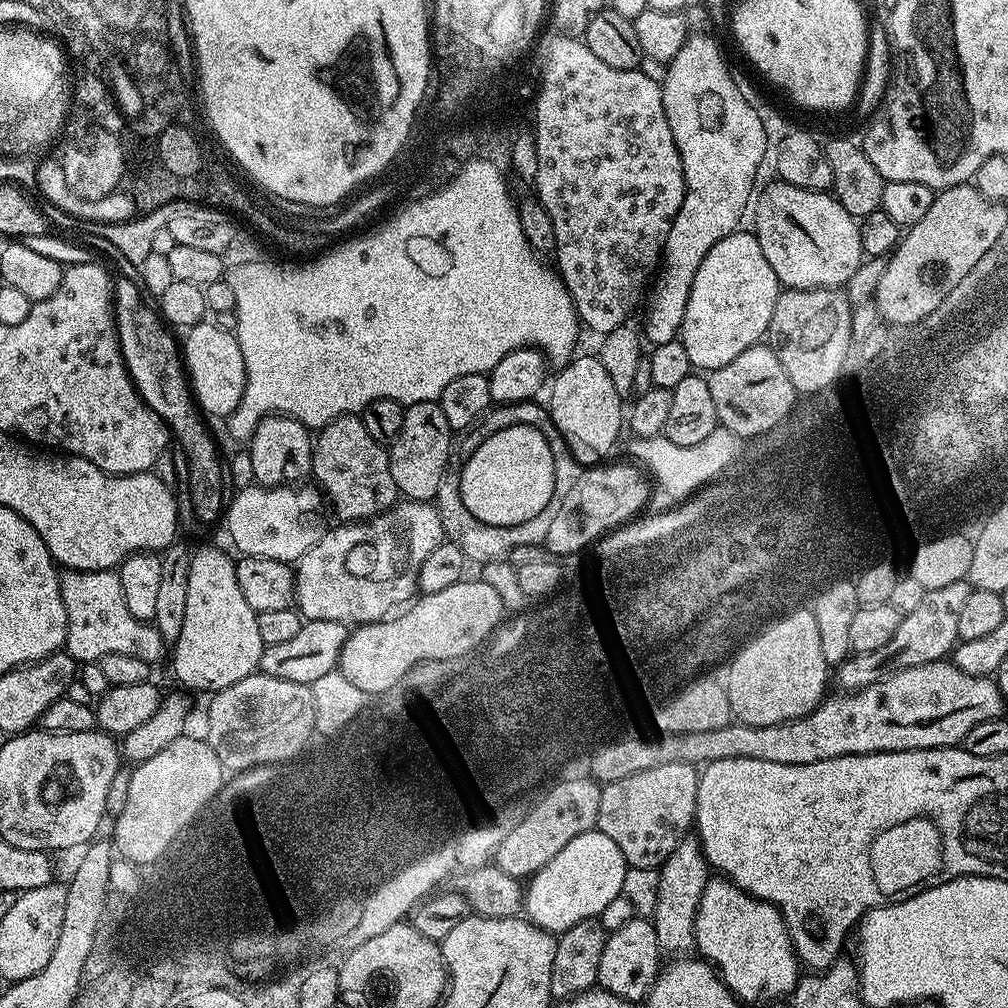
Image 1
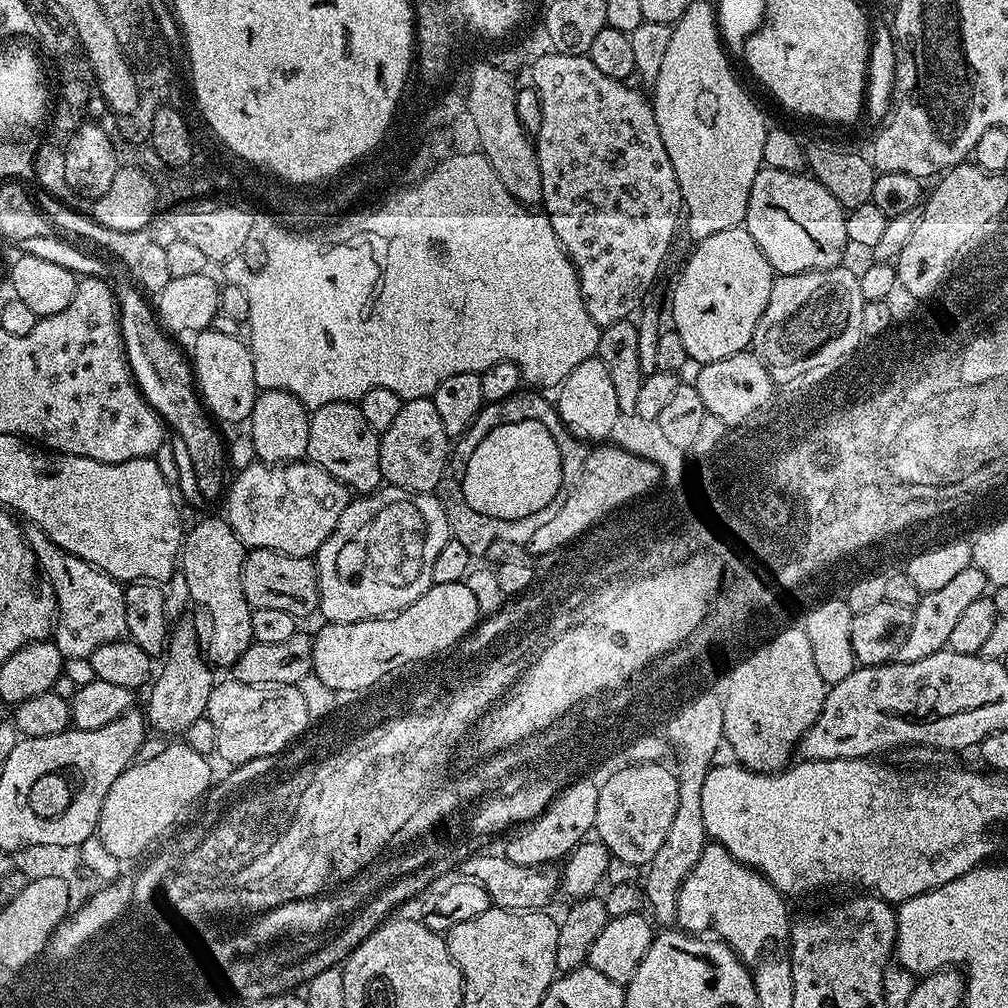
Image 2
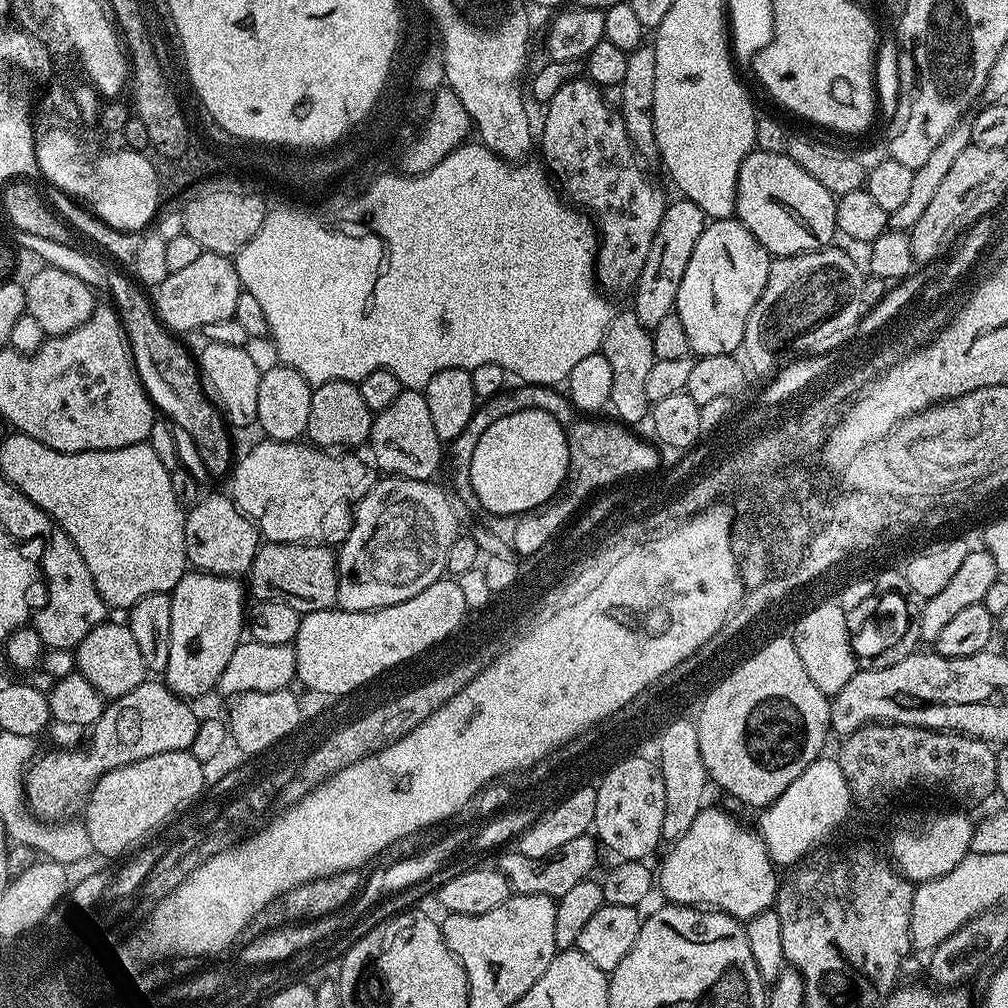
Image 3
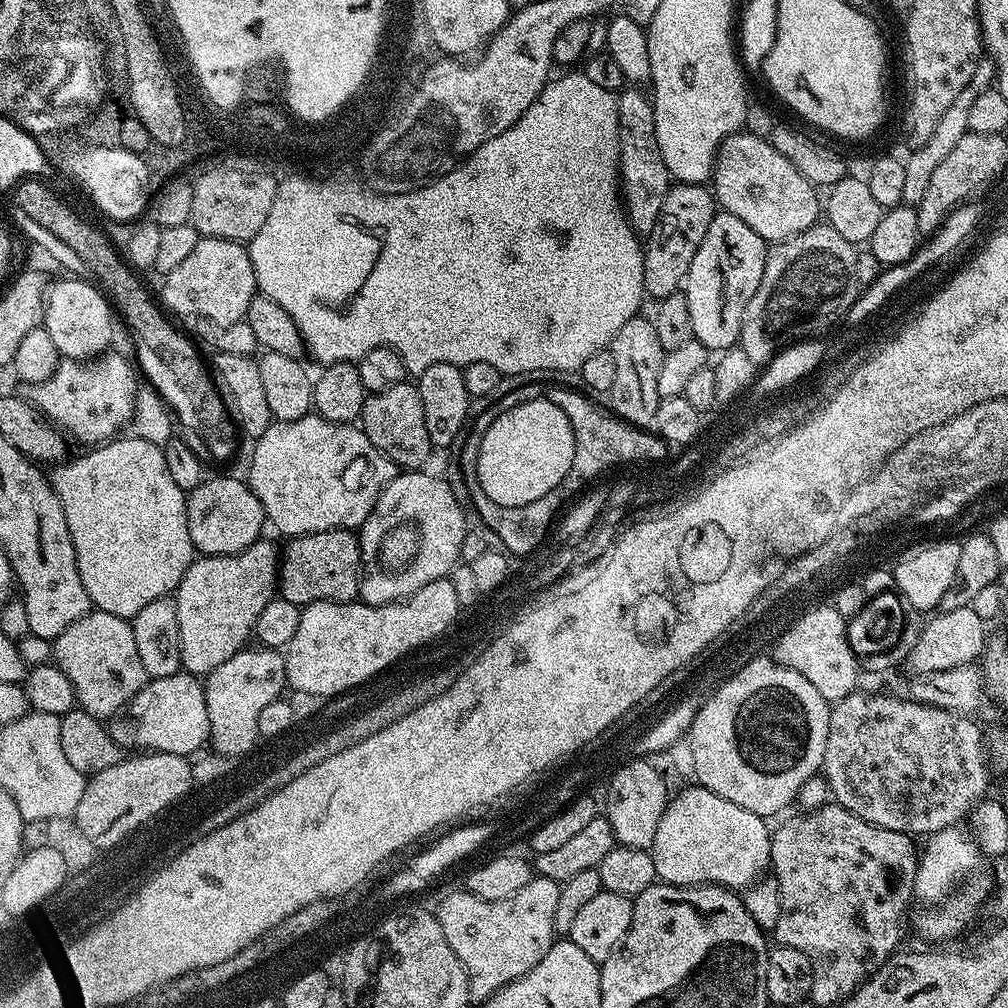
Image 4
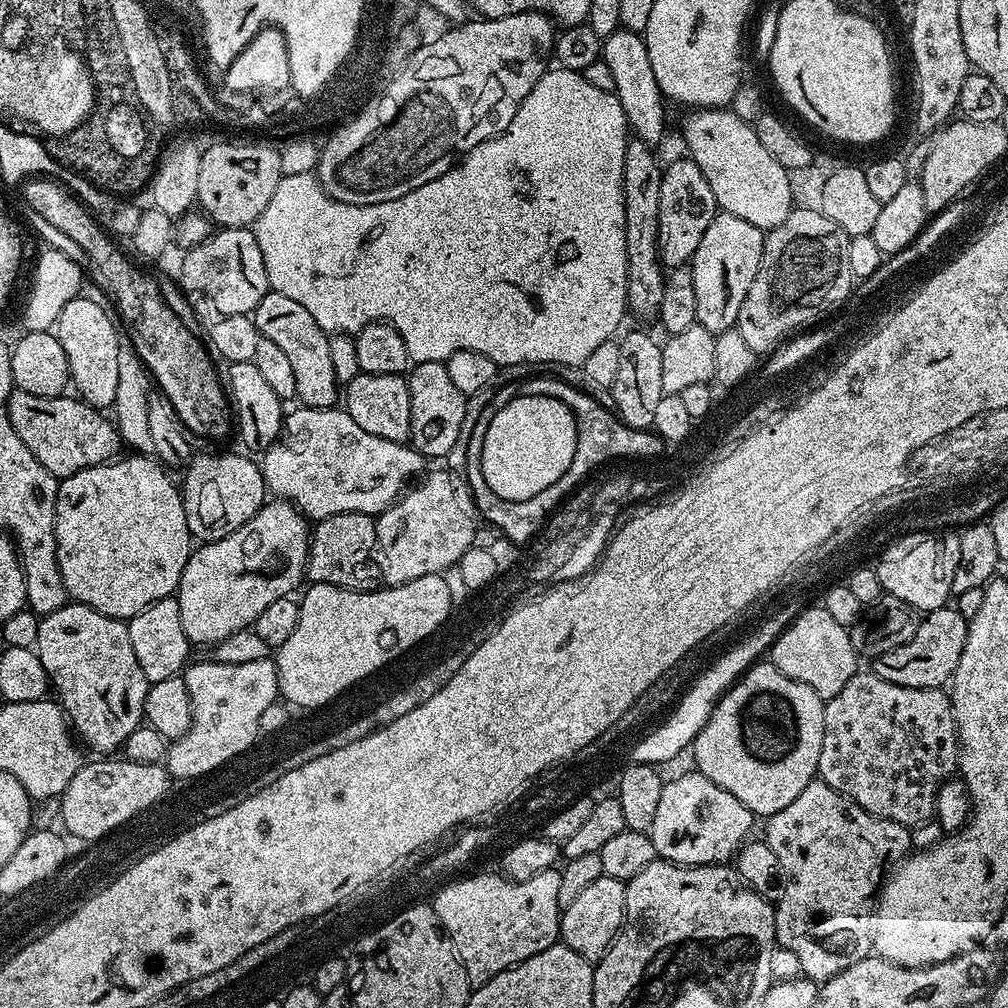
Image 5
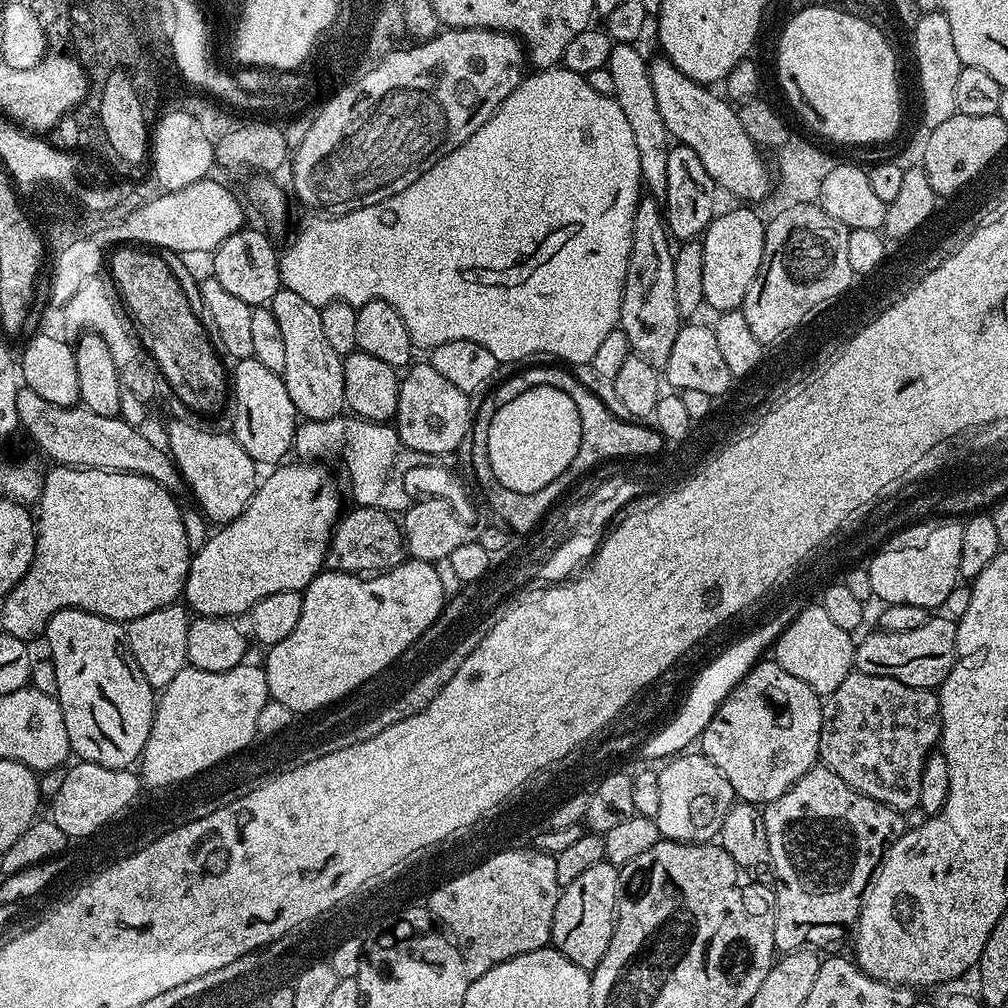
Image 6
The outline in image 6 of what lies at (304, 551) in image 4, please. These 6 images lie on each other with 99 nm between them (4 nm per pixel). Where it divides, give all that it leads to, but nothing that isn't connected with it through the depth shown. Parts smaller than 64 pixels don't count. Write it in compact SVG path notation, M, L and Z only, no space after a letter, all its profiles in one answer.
M353 507L353 512L345 511L336 521L336 529L332 531L332 541L328 544L327 567L333 572L354 572L357 574L379 574L387 572L405 559L404 533L397 517L390 512L377 508Z

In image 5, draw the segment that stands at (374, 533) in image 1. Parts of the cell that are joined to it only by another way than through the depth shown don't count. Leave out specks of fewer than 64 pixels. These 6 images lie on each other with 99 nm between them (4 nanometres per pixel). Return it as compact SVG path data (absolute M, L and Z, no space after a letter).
M430 472L419 481L421 484L417 488L409 487L396 503L375 517L376 547L381 560L380 568L384 571L385 585L405 584L426 574L442 574L446 569L459 565L462 554L466 554L474 542L478 513L471 492L462 488L460 492L459 486L444 472Z

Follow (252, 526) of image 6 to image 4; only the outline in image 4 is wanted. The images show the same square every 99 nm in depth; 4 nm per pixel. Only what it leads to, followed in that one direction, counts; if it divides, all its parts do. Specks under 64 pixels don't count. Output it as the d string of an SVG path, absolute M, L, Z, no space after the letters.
M267 538L256 540L246 546L246 550L233 556L200 556L193 559L174 593L178 610L180 666L183 671L201 678L207 677L208 673L222 666L226 658L234 658L234 654L242 651L246 644L244 639L253 635L258 614L262 614L262 606L266 606L266 602L277 595L279 570L278 551Z

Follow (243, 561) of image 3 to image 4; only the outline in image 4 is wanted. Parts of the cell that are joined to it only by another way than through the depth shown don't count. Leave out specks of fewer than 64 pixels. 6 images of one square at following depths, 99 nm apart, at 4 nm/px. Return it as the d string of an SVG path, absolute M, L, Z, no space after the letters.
M212 476L201 479L199 486L187 493L188 501L188 529L190 530L190 542L193 549L200 556L233 556L246 546L250 546L261 539L263 528L266 528L266 517L262 502L254 494L254 490L248 487L243 479L236 476Z

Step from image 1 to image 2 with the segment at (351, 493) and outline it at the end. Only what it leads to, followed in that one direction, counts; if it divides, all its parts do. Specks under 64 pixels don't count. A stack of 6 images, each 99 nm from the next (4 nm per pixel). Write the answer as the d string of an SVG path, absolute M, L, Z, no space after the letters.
M351 400L326 402L326 406L311 409L308 425L310 438L307 459L311 463L326 470L334 478L338 478L353 493L367 494L381 487L381 433L375 432L370 422L366 422L359 403Z

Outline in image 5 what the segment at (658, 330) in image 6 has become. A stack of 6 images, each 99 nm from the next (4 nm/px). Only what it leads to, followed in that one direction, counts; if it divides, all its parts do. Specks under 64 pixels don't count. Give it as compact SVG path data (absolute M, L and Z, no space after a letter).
M629 139L622 166L622 194L626 214L626 254L628 255L628 307L640 316L655 317L660 310L666 269L658 254L658 197L662 191L662 164L656 161L653 145Z

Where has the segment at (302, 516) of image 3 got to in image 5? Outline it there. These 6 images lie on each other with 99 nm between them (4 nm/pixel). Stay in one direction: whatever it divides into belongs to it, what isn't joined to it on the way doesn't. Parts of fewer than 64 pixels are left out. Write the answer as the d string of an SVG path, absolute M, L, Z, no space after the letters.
M296 406L284 417L280 438L263 449L260 473L264 475L265 489L273 497L286 500L303 512L309 521L319 522L334 514L357 512L377 517L400 499L411 476L419 477L425 471L426 458L407 443L390 442L366 434L343 407L305 408Z

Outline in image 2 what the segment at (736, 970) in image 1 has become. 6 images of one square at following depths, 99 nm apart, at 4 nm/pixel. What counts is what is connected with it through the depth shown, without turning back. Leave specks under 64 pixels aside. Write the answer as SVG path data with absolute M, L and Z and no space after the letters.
M709 842L678 890L676 924L693 934L704 934L709 931L707 928L713 928L716 931L713 933L726 941L741 960L755 962L767 949L764 948L767 944L789 935L787 903L784 893L779 892L763 872L736 860L723 845Z

